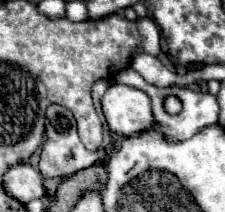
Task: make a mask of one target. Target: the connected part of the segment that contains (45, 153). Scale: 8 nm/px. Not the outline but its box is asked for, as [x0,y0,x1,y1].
[40,104,110,178]

